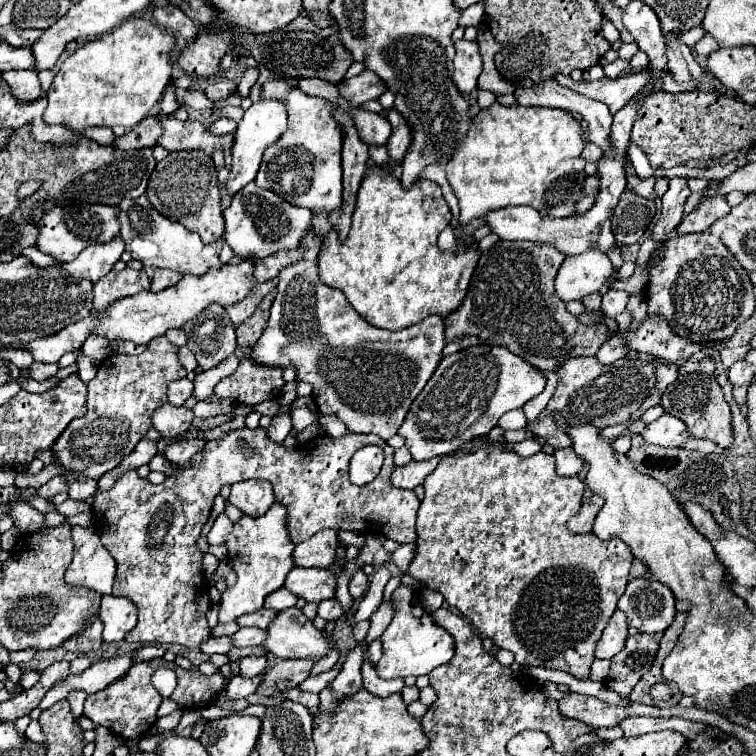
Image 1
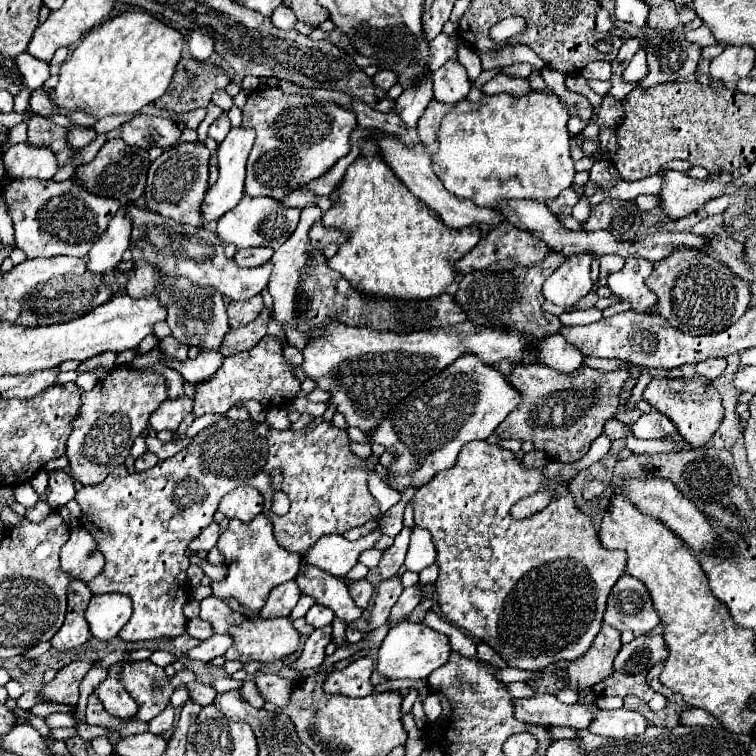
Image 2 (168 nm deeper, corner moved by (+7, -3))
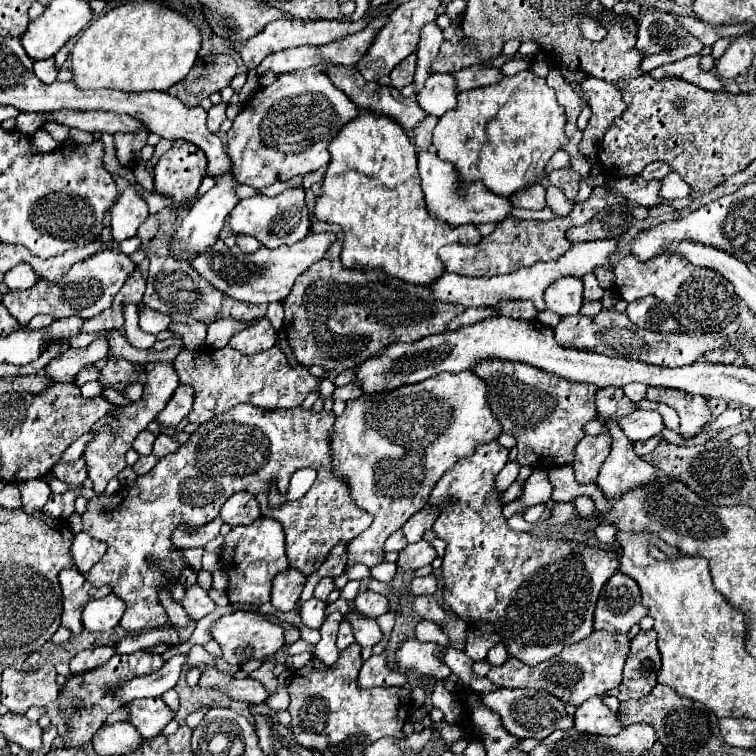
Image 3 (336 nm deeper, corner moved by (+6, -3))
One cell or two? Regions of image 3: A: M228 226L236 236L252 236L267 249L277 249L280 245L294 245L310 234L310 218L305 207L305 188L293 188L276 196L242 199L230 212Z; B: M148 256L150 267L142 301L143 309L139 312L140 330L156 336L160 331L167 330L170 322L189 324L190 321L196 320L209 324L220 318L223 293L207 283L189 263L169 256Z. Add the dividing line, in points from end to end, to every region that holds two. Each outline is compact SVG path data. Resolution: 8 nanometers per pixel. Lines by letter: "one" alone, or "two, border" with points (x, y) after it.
A: one
B: two, border (143, 306), (146, 305), (163, 312), (171, 321)

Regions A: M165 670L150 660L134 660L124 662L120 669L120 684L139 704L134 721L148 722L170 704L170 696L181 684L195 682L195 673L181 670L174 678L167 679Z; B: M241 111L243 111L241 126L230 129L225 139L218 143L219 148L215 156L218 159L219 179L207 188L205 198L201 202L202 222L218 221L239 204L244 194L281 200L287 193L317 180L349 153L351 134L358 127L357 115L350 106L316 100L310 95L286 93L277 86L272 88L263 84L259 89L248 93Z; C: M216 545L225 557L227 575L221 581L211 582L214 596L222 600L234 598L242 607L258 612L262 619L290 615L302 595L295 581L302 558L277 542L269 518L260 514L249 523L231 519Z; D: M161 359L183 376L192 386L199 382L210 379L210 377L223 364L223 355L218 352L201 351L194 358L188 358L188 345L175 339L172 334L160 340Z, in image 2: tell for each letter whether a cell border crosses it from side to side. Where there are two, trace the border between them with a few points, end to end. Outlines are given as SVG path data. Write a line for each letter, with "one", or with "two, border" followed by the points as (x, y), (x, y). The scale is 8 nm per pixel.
A: one
B: two, border (240, 126), (250, 128), (255, 135), (246, 158), (243, 182), (245, 193)
C: two, border (294, 580), (288, 580), (277, 585), (269, 593), (259, 612)
D: two, border (161, 352), (181, 361), (187, 357)

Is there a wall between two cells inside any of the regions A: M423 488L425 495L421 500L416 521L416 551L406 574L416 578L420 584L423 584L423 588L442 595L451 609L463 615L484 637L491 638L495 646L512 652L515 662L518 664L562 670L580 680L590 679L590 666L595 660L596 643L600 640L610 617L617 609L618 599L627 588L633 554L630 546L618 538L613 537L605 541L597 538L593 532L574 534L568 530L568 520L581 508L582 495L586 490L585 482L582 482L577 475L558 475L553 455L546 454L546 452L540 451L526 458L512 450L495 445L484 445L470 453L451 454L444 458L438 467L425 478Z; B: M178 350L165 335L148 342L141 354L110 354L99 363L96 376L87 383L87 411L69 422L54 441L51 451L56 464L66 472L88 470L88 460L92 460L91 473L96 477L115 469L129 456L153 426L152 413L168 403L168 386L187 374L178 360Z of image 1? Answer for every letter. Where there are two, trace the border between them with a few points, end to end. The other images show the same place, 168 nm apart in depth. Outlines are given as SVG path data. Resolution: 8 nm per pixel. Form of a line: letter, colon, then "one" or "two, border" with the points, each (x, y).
A: one
B: one

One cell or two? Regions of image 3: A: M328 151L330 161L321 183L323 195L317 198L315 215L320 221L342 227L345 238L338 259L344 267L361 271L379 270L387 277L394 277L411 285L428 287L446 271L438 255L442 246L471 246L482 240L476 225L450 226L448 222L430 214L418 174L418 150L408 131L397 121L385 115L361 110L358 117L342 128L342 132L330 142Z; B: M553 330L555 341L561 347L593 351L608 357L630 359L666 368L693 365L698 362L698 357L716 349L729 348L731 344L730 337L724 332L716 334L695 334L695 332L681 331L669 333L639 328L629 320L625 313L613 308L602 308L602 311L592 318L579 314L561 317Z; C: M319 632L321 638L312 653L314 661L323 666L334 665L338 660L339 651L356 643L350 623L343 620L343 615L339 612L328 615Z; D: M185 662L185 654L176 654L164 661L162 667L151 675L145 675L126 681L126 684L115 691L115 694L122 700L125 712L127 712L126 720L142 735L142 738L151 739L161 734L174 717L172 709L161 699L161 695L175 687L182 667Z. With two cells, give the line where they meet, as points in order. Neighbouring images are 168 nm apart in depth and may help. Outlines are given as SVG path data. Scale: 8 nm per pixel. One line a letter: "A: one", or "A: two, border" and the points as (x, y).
A: one
B: one
C: two, border (342, 619), (338, 625), (335, 641), (335, 645), (339, 650)
D: two, border (160, 698), (133, 698), (123, 704)

